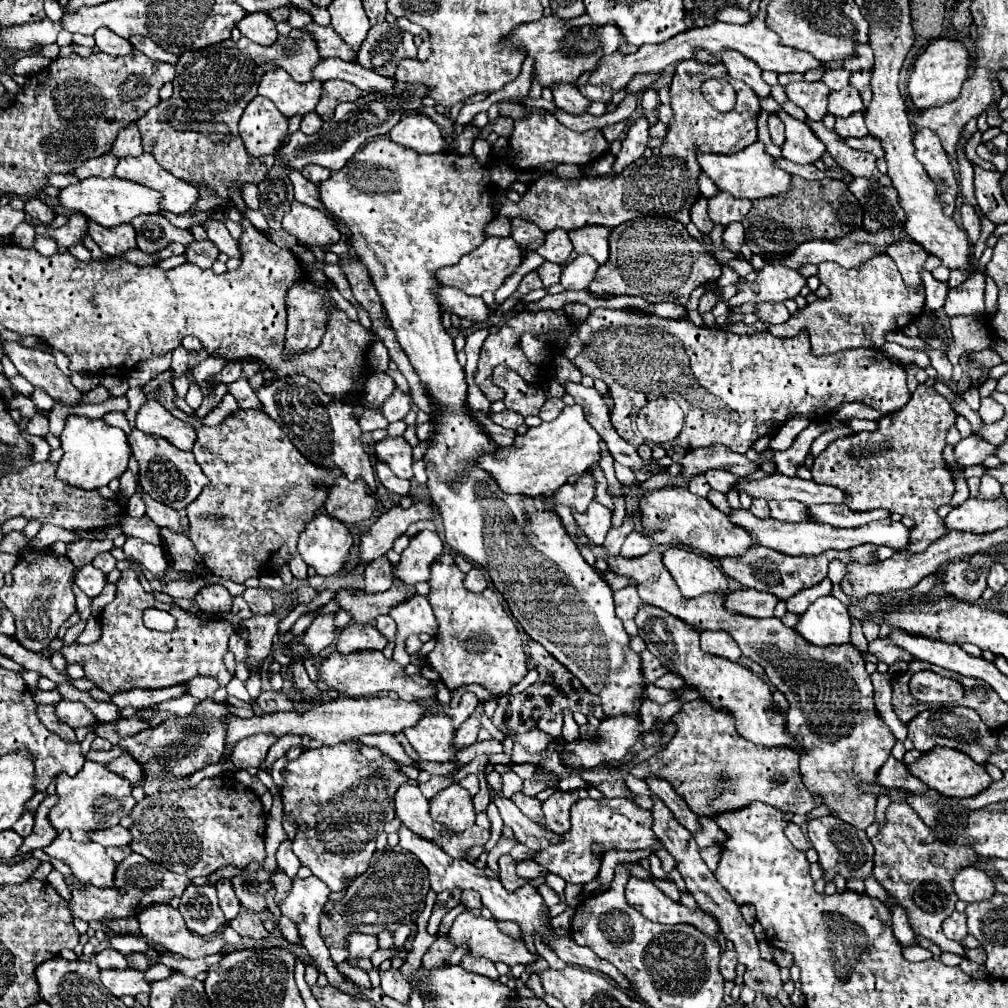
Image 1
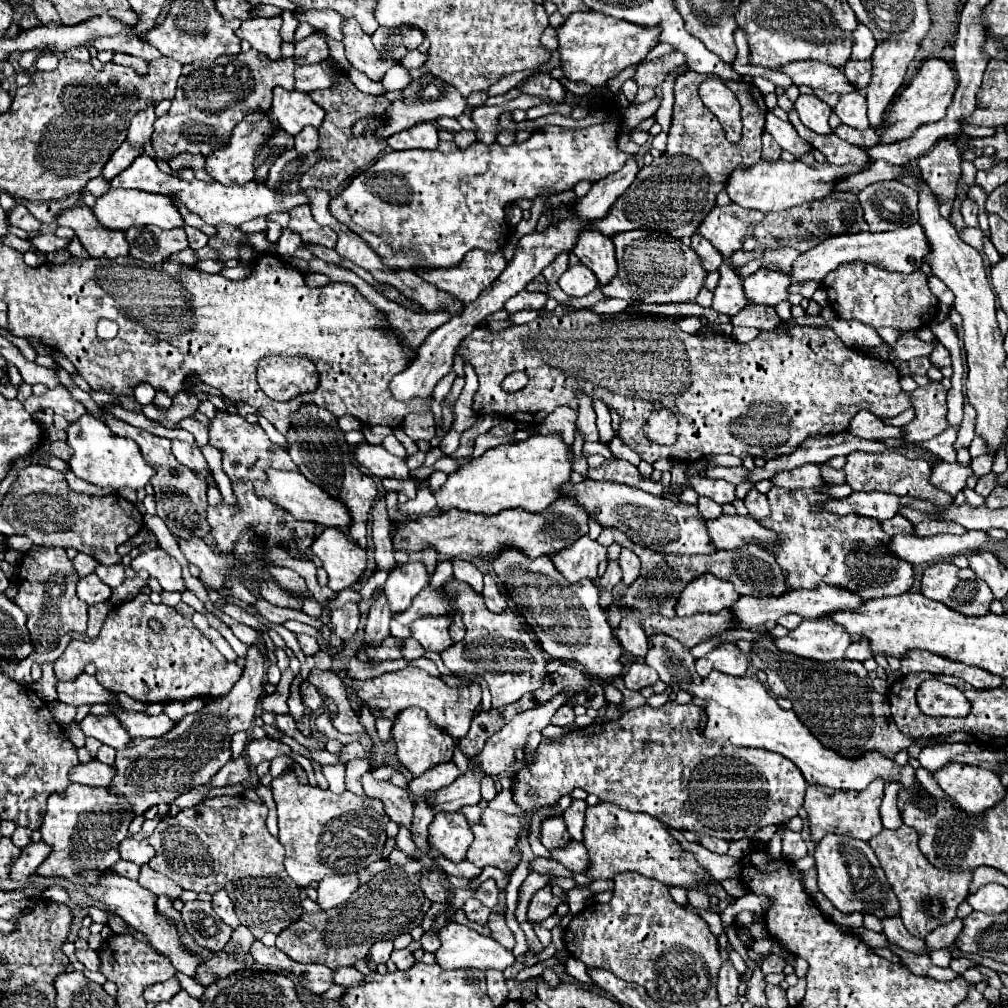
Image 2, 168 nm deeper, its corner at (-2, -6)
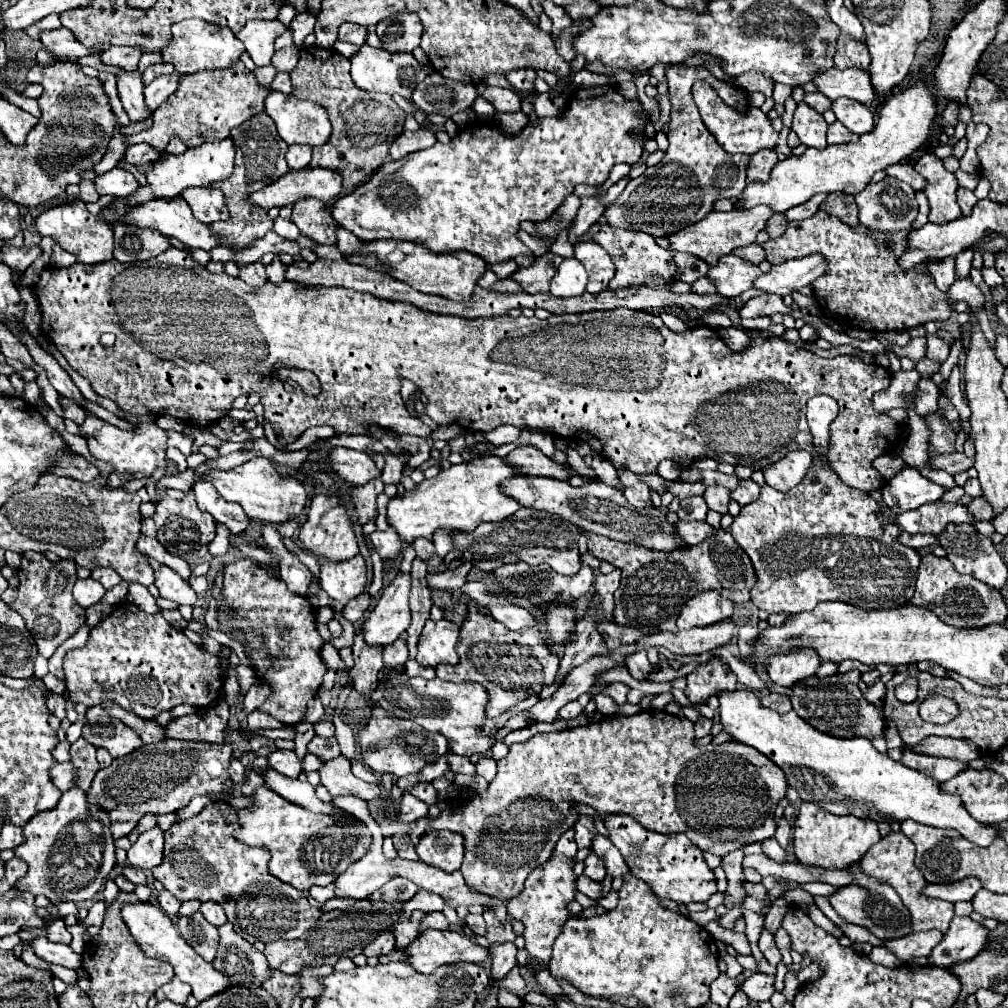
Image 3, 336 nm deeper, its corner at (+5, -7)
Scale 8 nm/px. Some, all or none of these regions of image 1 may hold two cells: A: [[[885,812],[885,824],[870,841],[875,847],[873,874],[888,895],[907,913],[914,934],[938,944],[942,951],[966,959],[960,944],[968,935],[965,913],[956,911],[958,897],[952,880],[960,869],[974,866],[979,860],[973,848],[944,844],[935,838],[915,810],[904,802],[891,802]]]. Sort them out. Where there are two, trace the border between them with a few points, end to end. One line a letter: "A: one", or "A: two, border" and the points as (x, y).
A: two, border (955, 911), (941, 923), (941, 928), (948, 937), (959, 943)

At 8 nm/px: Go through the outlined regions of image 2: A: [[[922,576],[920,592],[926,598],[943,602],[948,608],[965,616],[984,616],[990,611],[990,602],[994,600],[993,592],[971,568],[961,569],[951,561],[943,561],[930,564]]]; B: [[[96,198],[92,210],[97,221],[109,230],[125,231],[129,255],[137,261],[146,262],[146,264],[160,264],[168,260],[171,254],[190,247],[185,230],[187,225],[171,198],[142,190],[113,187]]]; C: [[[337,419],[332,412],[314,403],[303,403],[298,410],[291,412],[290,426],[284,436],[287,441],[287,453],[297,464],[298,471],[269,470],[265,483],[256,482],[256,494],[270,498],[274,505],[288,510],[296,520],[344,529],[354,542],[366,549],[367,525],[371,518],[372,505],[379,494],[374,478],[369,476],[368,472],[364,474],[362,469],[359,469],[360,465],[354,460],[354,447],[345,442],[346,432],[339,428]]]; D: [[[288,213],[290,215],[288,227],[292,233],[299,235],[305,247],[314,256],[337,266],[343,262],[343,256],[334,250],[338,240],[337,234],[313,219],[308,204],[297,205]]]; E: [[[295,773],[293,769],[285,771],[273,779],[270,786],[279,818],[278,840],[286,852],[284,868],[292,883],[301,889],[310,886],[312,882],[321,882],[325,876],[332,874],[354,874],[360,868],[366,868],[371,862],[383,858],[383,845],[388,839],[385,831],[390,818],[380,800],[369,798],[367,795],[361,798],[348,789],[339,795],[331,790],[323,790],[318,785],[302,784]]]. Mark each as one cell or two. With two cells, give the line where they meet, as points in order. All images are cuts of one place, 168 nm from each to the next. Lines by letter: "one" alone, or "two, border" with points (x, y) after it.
A: one
B: two, border (184, 228), (180, 226), (165, 229), (147, 224), (132, 225), (125, 231)
C: two, border (298, 471), (330, 494), (340, 497), (345, 502), (351, 515), (351, 524), (348, 531)
D: two, border (305, 246), (307, 244), (317, 244), (333, 249)
E: one

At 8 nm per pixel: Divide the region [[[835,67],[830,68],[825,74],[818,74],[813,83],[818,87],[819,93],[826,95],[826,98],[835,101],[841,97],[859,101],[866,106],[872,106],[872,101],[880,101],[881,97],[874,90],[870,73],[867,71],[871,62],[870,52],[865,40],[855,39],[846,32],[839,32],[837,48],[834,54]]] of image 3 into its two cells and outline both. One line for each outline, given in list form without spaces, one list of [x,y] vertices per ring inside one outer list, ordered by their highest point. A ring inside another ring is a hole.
[[[839,32],[833,61],[837,69],[857,67],[868,70],[871,56],[865,40],[858,40],[849,33]]]
[[[832,67],[825,74],[818,74],[813,83],[818,87],[819,93],[823,93],[833,102],[835,99],[846,97],[866,106],[872,106],[872,101],[881,99],[874,90],[867,69]]]

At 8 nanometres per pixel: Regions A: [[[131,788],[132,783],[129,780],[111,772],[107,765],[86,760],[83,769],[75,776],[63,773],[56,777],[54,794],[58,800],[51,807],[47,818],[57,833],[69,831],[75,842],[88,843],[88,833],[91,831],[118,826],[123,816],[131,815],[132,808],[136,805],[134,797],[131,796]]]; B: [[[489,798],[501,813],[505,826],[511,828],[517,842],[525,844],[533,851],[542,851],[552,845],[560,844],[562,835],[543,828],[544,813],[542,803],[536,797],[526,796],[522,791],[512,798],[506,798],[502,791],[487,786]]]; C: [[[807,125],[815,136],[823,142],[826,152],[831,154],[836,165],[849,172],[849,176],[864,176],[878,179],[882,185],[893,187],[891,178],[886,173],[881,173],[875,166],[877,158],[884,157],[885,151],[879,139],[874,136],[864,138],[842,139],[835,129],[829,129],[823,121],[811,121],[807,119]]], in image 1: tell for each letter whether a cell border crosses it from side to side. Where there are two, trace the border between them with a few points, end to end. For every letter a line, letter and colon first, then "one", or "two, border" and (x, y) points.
A: one
B: two, border (509, 799), (531, 819), (541, 824)
C: two, border (844, 139), (843, 141), (850, 147), (872, 153), (877, 157)

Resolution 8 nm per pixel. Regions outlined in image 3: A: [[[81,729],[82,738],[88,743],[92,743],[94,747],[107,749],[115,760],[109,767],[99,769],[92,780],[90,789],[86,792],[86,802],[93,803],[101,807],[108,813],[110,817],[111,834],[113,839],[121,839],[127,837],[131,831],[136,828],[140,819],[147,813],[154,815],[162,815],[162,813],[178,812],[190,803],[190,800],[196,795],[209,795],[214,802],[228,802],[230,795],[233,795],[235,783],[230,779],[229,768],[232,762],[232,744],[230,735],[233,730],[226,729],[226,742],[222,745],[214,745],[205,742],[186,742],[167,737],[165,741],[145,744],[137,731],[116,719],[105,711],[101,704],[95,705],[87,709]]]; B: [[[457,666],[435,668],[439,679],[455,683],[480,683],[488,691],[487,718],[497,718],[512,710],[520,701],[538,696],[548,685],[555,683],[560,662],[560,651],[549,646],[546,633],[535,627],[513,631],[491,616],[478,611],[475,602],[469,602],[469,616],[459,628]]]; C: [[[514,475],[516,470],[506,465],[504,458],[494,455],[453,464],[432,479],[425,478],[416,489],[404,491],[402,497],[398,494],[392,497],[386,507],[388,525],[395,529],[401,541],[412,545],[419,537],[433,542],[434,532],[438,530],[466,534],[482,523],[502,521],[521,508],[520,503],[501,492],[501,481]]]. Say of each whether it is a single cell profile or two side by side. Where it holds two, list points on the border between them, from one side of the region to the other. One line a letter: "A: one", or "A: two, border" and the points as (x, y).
A: two, border (145, 745), (139, 749), (132, 750), (124, 756), (115, 758)
B: one
C: one

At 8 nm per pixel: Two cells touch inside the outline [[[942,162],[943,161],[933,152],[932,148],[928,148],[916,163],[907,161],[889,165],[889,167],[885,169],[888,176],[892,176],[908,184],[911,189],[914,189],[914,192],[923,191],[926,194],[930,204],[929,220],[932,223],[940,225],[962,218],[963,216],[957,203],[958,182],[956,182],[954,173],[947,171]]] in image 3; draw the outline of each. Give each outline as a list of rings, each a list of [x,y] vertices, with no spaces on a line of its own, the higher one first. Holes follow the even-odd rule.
[[[928,148],[916,163],[912,163],[914,170],[927,182],[923,192],[930,204],[929,220],[940,225],[963,216],[957,203],[958,182],[942,162],[932,148]]]
[[[910,161],[889,165],[885,170],[888,176],[908,184],[911,189],[914,189],[914,192],[925,191],[926,179],[914,170],[913,164]]]

